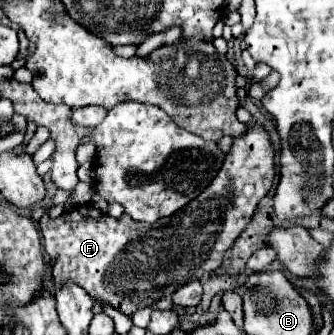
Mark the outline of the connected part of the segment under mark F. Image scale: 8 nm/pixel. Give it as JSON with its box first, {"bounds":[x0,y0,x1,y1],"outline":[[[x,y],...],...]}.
{"bounds":[40,124,274,316],"outline":[[[252,124],[248,126],[242,138],[234,140],[230,154],[226,156],[224,166],[218,172],[218,176],[212,180],[212,184],[188,206],[184,206],[182,210],[178,210],[168,218],[160,218],[154,224],[134,222],[128,214],[112,218],[88,204],[74,206],[74,210],[66,210],[58,218],[50,218],[50,214],[46,212],[40,218],[40,232],[44,238],[46,252],[50,254],[50,258],[56,258],[56,264],[52,268],[54,286],[58,288],[62,286],[62,282],[72,280],[78,286],[82,286],[96,302],[108,304],[126,316],[132,316],[136,310],[142,310],[146,306],[154,306],[160,298],[172,296],[174,290],[178,290],[186,282],[198,280],[202,278],[202,274],[214,272],[222,266],[224,252],[230,250],[234,240],[252,220],[258,202],[272,188],[272,180],[274,180],[274,150],[270,138],[262,126]]]}

